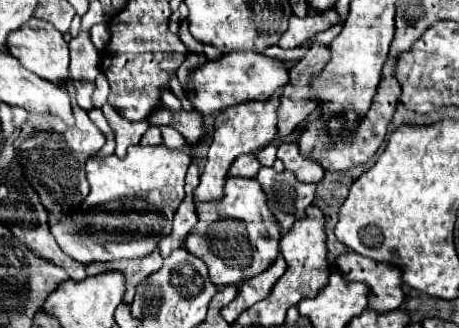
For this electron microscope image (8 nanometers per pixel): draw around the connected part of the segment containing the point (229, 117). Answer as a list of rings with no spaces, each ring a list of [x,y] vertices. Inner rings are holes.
[[[244,102],[232,108],[226,108],[216,114],[214,136],[208,150],[206,168],[200,176],[200,184],[194,192],[196,202],[210,202],[224,196],[224,182],[228,178],[230,164],[246,152],[268,146],[276,136],[276,104],[260,104],[260,102]],[[260,110],[260,112],[258,112]]]

